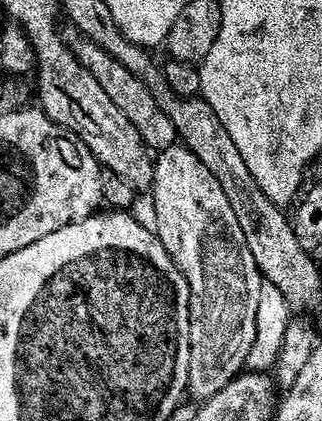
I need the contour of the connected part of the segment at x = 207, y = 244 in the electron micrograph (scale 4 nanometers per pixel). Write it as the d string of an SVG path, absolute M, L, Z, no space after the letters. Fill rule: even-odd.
M175 144L157 155L153 194L158 238L190 285L190 367L186 389L189 397L195 398L195 403L205 404L224 392L224 388L247 369L252 344L256 344L256 316L260 312L264 279L258 270L256 256L252 256L252 248L248 248L248 240L244 240L240 220L236 220L236 212L232 212L232 203L224 188L220 188L220 180L200 164L191 150Z

